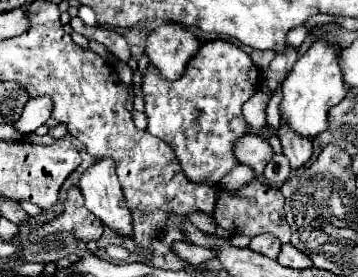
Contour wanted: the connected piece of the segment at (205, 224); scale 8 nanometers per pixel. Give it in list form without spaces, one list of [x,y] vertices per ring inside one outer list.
[[[192,212],[192,214],[188,214],[188,220],[192,224],[196,224],[198,230],[202,230],[204,234],[208,234],[208,236],[216,234],[216,222],[214,222],[212,216],[208,216],[204,212]]]

